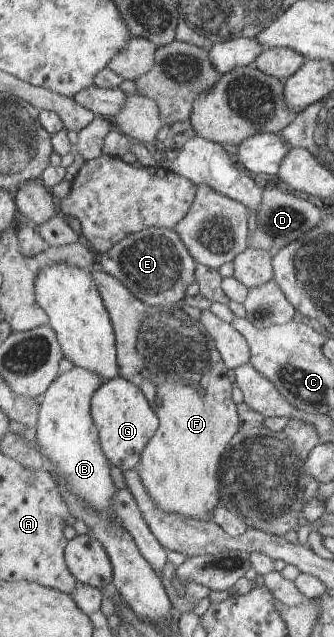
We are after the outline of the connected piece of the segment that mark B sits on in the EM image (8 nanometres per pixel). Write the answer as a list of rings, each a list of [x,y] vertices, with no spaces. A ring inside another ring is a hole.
[[[73,366],[49,386],[41,404],[39,421],[35,427],[37,443],[44,460],[56,465],[56,470],[68,488],[88,507],[107,514],[116,524],[127,530],[112,506],[117,487],[111,479],[110,461],[100,440],[100,428],[92,414],[92,399],[105,381],[104,375],[83,366]]]

